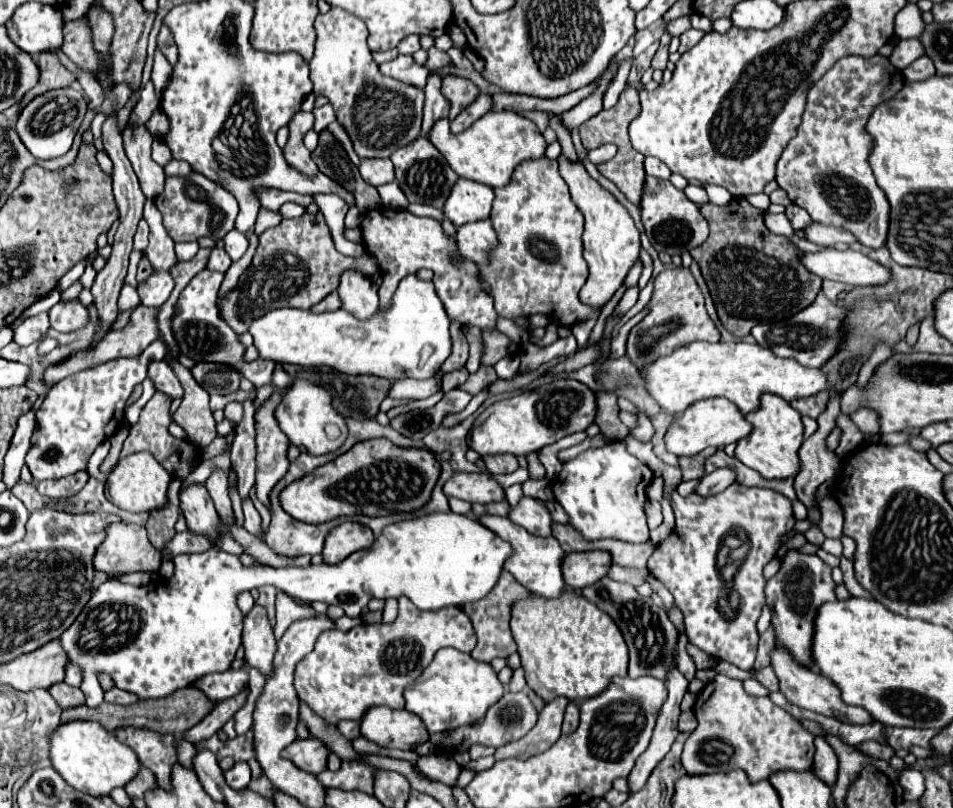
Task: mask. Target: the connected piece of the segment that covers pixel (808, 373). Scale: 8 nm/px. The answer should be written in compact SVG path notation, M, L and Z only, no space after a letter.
M696 341L684 347L678 347L672 355L658 359L658 363L650 363L642 377L648 383L648 393L652 399L668 413L682 413L692 403L710 399L710 397L726 397L736 403L740 411L752 413L760 407L760 395L774 393L784 401L804 399L818 395L820 391L836 393L834 387L828 385L826 375L820 369L802 367L794 359L782 359L772 351L760 347L758 343L706 343Z

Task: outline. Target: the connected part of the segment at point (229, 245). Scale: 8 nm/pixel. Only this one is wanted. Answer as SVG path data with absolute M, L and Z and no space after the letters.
M234 229L224 237L224 249L232 257L232 261L238 261L248 249L248 237Z

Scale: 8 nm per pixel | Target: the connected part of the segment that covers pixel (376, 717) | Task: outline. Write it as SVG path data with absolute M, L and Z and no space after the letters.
M370 707L360 719L360 735L390 749L412 749L428 739L428 731L424 731L416 715L388 707Z

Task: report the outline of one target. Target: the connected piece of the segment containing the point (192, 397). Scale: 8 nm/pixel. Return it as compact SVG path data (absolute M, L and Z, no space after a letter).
M166 357L166 361L168 365L172 365L178 379L186 379L186 397L182 399L182 405L178 407L172 419L188 433L188 439L196 447L204 449L218 435L212 411L208 407L208 393L192 379L192 373L184 365L172 361L170 357Z

